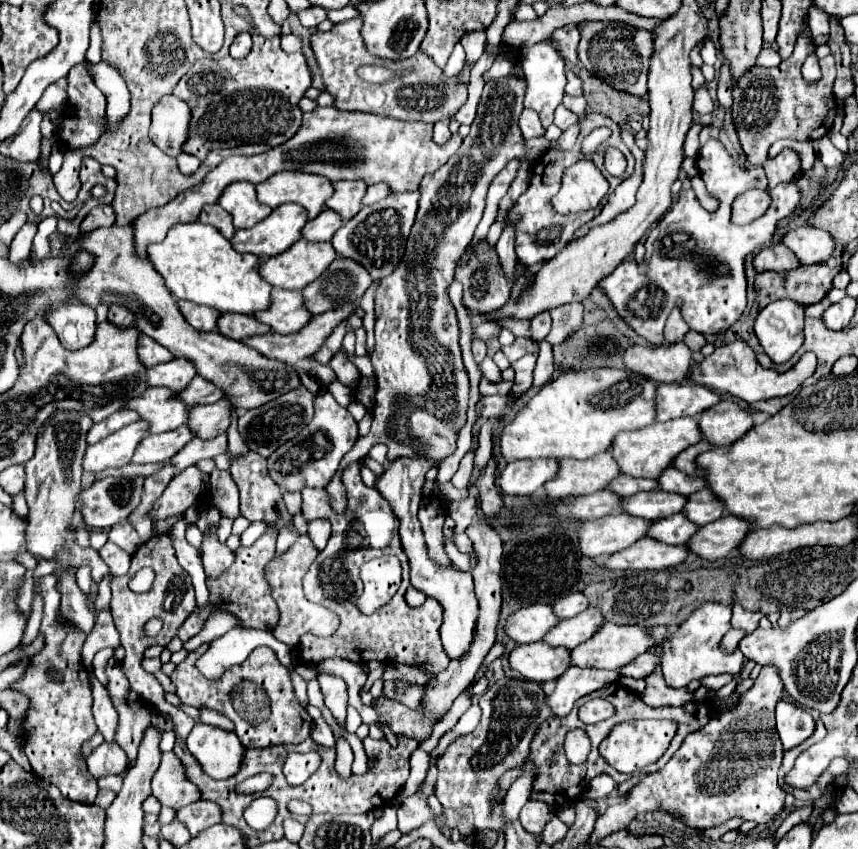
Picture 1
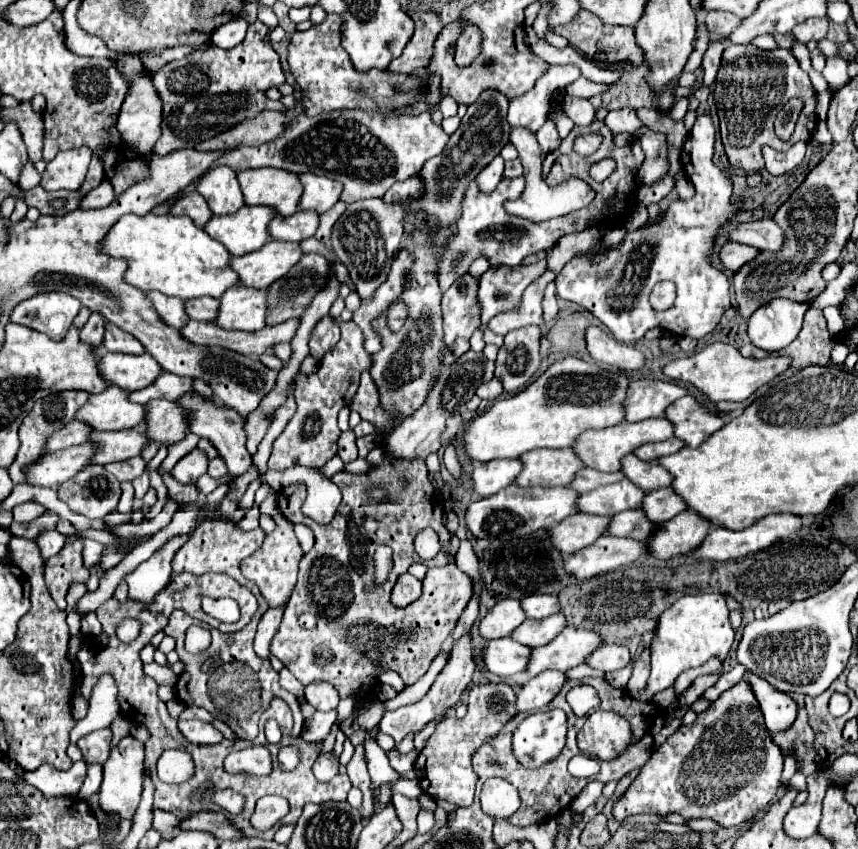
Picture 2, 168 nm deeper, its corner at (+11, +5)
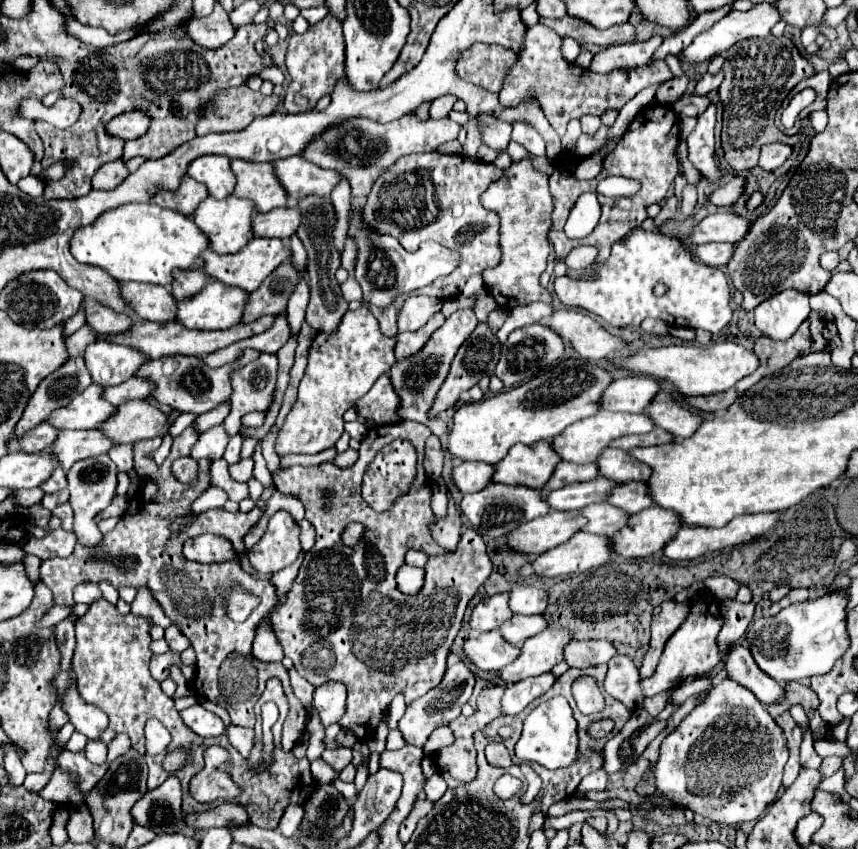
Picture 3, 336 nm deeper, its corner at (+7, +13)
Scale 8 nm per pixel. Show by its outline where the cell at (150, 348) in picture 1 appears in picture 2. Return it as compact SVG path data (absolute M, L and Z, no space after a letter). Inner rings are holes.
M106 322L106 334L104 334L104 346L110 352L122 352L122 354L144 354L144 346L128 332L120 330L118 326Z

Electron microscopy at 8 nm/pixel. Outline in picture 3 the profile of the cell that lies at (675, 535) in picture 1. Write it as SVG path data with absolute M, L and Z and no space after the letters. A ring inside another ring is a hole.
M606 502L586 506L580 510L580 514L588 520L586 526L582 526L582 532L600 536L612 536L616 530L620 530L620 526L624 526L624 518L628 518L628 514L608 506Z

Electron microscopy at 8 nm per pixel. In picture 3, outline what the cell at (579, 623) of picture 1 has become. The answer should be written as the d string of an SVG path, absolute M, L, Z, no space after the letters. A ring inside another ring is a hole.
M514 614L510 620L506 620L500 626L502 638L510 644L520 644L524 640L528 640L530 636L536 636L538 632L542 632L548 626L548 622L544 622L544 616L536 614L536 616L522 616L522 614Z

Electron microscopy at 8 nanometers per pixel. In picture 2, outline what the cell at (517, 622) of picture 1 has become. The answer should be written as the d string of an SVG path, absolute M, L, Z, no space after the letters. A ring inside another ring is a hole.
M506 598L504 602L498 602L494 608L488 610L484 620L480 622L480 636L484 636L486 640L504 638L512 634L524 620L526 620L526 614L520 602Z

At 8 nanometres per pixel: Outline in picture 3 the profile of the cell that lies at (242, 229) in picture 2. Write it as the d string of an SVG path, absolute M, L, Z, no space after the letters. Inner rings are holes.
M206 198L194 210L196 226L208 236L216 254L234 254L252 238L252 204L238 198Z

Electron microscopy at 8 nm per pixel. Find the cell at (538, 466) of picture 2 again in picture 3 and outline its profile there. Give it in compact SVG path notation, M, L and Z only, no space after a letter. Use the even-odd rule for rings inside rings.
M534 442L532 446L516 444L496 464L492 482L508 486L530 486L540 490L556 468L556 458L550 442Z

